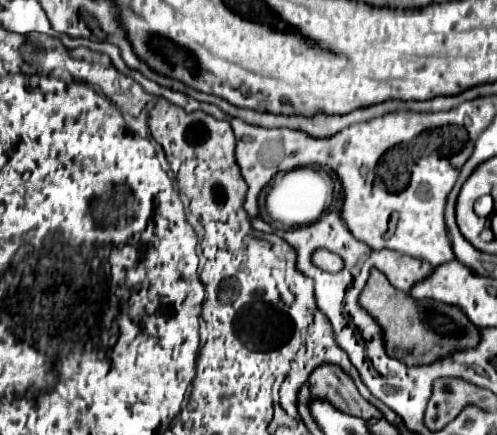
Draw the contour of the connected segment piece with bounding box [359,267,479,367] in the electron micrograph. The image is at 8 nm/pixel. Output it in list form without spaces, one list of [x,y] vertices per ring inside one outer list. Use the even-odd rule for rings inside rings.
[[[371,269],[369,281],[359,295],[359,305],[379,323],[383,331],[387,355],[403,361],[405,365],[427,365],[443,355],[479,343],[479,327],[475,327],[461,309],[443,305],[433,299],[413,299],[411,295],[391,287],[379,269]]]

